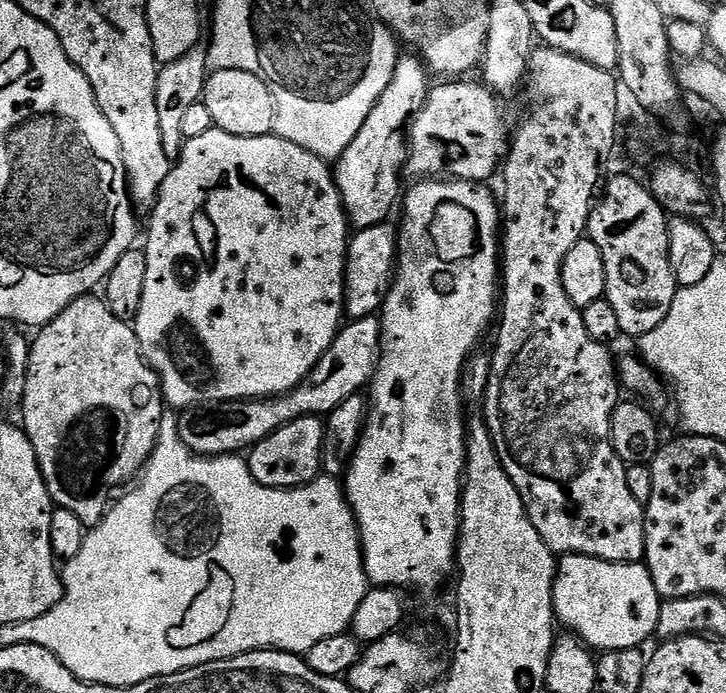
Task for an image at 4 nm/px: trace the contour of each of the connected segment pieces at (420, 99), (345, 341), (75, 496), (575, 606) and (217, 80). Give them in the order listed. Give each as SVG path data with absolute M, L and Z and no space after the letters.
M408 54L412 56L401 55L396 61L394 78L390 80L390 86L382 92L382 98L374 102L374 110L370 110L366 122L362 122L362 130L346 146L346 150L340 155L339 160L334 164L334 175L336 185L340 191L340 197L344 203L344 213L348 215L349 225L353 229L361 230L378 226L389 219L392 211L397 211L398 205L402 200L402 188L400 192L400 171L405 171L408 162L408 137L406 129L411 125L413 116L420 111L420 107L426 102L430 91L430 73L419 55Z
M376 316L348 320L334 338L330 350L326 350L318 366L314 366L312 375L295 390L275 398L242 400L185 411L178 420L182 442L197 456L240 454L271 432L277 432L282 426L303 416L327 417L328 413L342 406L346 398L363 393L371 385L376 368L380 365L380 334L380 322Z
M96 294L79 296L74 302L70 302L70 306L66 306L66 310L62 310L62 314L58 314L58 318L54 318L51 324L45 324L35 333L35 336L31 341L28 353L28 373L26 374L26 390L22 405L22 413L24 412L22 427L28 433L30 442L36 451L40 472L44 476L48 493L52 495L53 505L78 514L78 518L82 518L82 522L86 526L95 526L107 514L117 495L116 488L123 489L129 482L135 481L143 473L148 459L152 457L152 451L156 448L156 440L160 437L160 421L166 415L166 401L160 383L160 375L148 365L148 359L142 354L142 346L136 337L135 327L129 321L114 318L108 305Z
M571 554L559 557L556 565L556 581L552 587L552 611L555 619L559 623L561 620L571 635L579 638L589 649L597 653L639 648L645 643L643 640L653 639L658 626L661 603L662 597L654 586L654 578L648 573L648 565L643 562L615 564L598 558Z
M218 68L204 82L202 102L210 109L213 125L235 136L270 136L276 130L274 94L262 78L241 68Z

